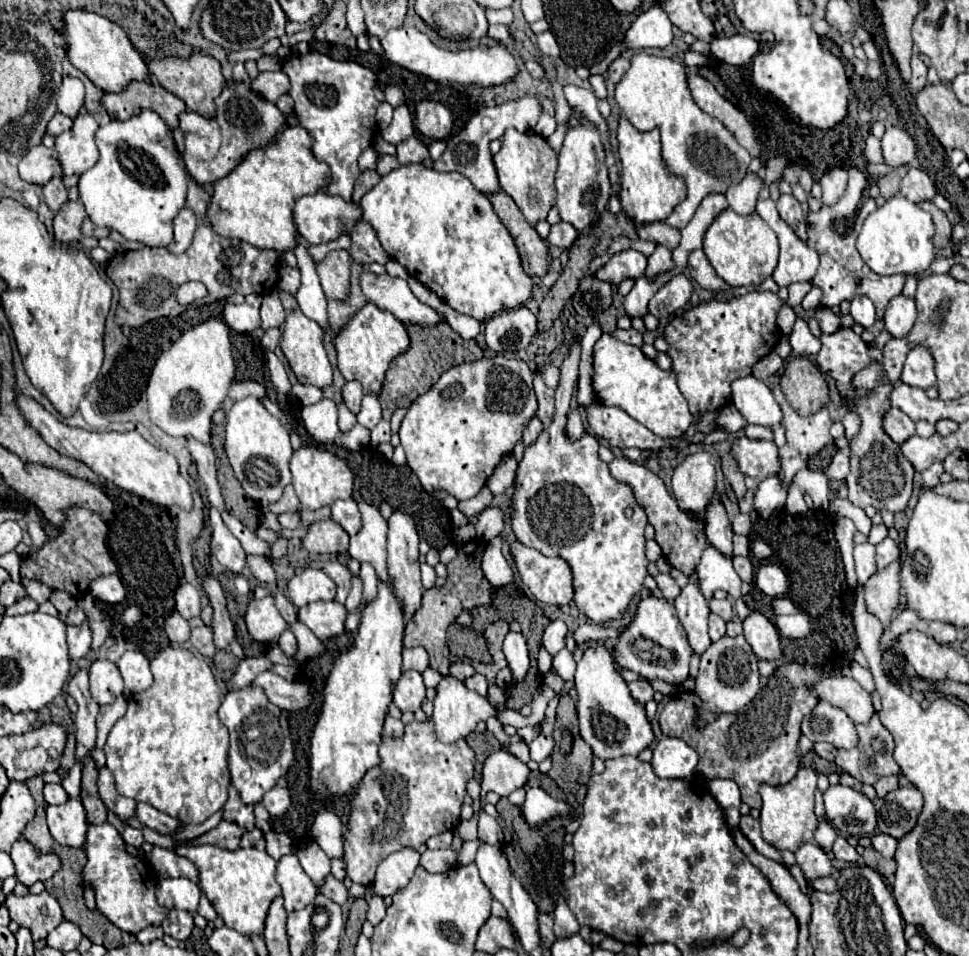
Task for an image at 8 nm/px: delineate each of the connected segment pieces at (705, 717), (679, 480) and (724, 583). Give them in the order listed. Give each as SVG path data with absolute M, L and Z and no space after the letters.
M723 636L721 640L713 642L707 652L701 656L699 676L695 692L703 700L699 710L699 724L711 722L719 712L739 712L747 702L755 698L759 692L759 670L757 670L757 656L753 654L751 646L743 636Z
M699 450L685 456L673 472L671 488L683 510L703 514L715 496L715 454Z
M709 546L703 556L701 562L697 566L697 582L699 582L699 590L701 594L711 600L715 590L725 590L731 598L735 600L742 597L741 578L737 576L731 560L727 556L723 556L719 550L715 550L713 546Z

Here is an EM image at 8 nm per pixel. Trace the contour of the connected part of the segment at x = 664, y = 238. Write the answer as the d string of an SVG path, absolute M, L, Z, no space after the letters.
M665 222L655 224L641 224L637 226L637 234L643 240L651 240L655 244L665 244L669 250L675 250L679 246L679 230L667 226Z

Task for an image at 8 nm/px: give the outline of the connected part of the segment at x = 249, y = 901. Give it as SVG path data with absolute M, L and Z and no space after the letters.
M179 846L175 850L199 868L199 886L207 900L213 904L217 914L225 920L225 926L239 934L263 934L269 904L281 894L275 880L275 860L257 848L239 848L235 852L219 846Z

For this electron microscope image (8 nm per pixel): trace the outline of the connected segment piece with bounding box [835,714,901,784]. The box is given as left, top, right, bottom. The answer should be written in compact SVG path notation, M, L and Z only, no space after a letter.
M875 714L869 724L857 724L859 744L851 750L839 750L835 764L863 784L875 784L881 776L899 774L893 760L893 736Z

